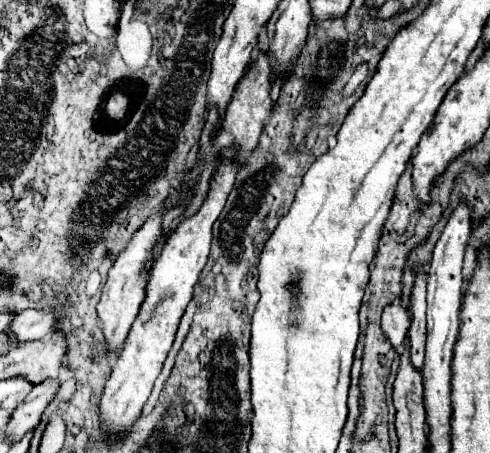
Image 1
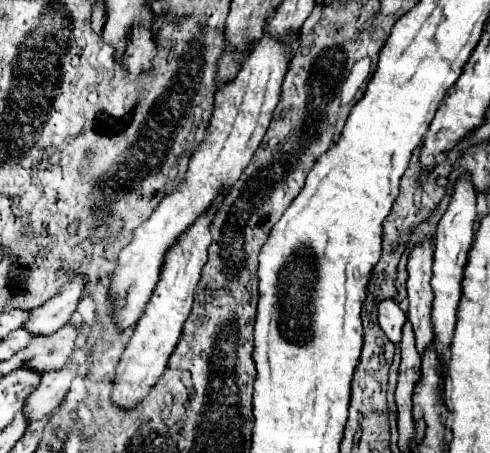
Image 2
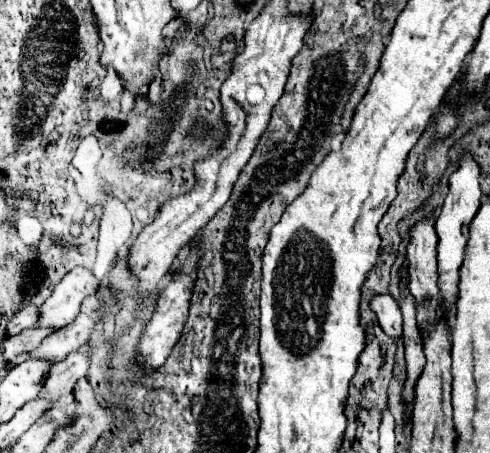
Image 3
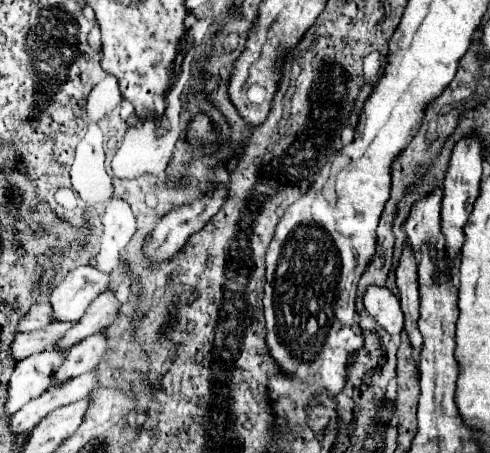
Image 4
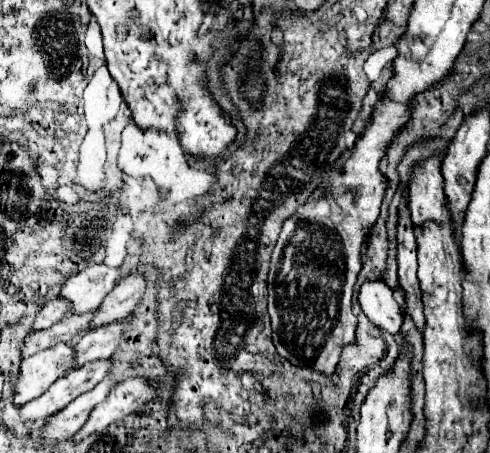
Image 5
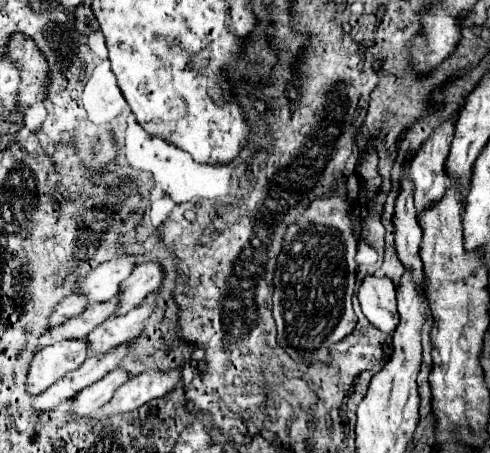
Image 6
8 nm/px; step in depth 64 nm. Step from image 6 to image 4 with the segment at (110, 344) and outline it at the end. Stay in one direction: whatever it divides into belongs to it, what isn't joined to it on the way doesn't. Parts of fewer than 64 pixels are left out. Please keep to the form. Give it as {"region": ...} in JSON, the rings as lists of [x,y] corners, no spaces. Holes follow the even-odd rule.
{"region":[[[100,332],[100,334],[94,334],[94,336],[88,336],[86,340],[82,340],[80,344],[72,346],[68,352],[66,352],[66,358],[64,362],[60,364],[60,368],[54,372],[54,386],[60,386],[88,370],[94,370],[96,364],[102,360],[106,352],[106,334]]]}

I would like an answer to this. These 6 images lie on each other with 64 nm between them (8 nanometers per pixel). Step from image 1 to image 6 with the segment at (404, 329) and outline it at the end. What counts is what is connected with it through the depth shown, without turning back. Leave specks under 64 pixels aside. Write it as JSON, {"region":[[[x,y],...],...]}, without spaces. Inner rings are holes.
{"region":[[[382,274],[366,276],[358,300],[364,316],[382,332],[394,332],[400,318],[396,316],[396,290],[392,280]]]}

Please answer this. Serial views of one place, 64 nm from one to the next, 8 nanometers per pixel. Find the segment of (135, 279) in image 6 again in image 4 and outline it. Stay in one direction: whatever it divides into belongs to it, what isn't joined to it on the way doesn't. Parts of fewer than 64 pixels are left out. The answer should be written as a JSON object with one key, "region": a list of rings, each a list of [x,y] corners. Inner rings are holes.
{"region":[[[102,292],[88,306],[88,312],[78,320],[78,324],[74,324],[60,340],[56,340],[54,348],[58,348],[60,352],[66,352],[70,346],[78,344],[80,340],[104,330],[104,326],[108,326],[116,320],[118,308],[120,308],[120,302],[116,300],[114,292]]]}

